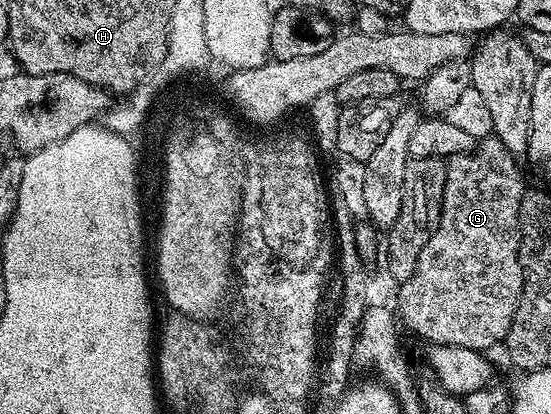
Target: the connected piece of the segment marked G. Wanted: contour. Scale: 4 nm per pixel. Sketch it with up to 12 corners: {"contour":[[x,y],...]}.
{"contour":[[516,155],[446,159],[439,223],[400,314],[487,352],[523,291]]}

